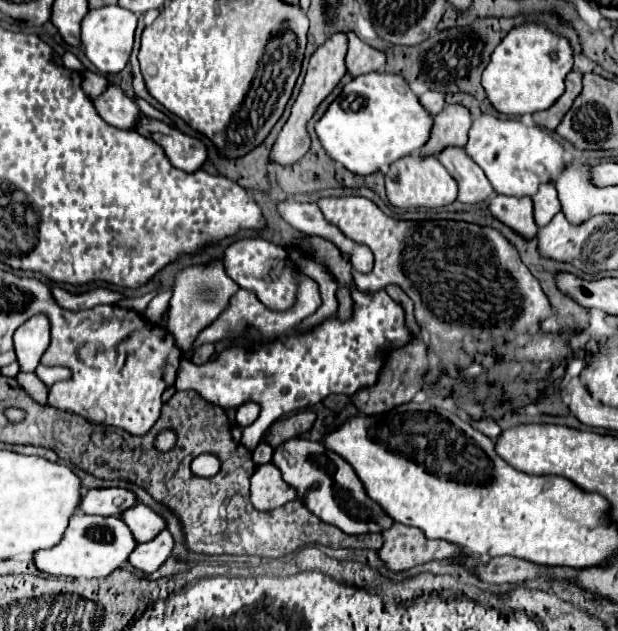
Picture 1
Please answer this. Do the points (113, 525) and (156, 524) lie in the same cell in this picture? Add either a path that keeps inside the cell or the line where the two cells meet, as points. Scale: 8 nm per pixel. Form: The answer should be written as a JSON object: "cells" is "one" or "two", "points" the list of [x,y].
{"cells":"two","points":[[120,516],[125,521],[125,524],[129,525],[130,531],[133,533],[134,539],[137,540],[138,543]]}

